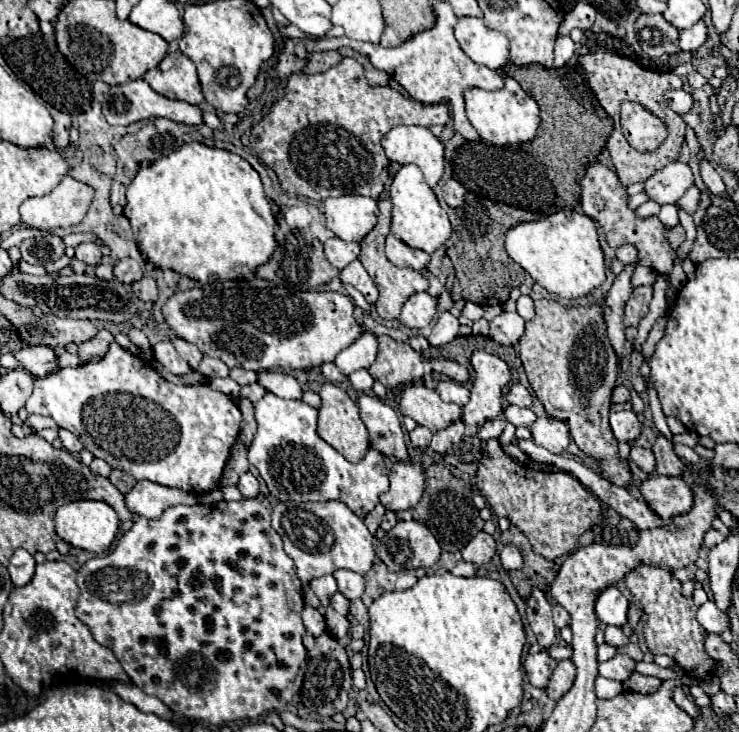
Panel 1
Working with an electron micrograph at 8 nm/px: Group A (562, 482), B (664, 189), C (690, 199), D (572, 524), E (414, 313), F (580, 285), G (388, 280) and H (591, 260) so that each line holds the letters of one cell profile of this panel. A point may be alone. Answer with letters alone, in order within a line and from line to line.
A D
B
C
E
F H
G

